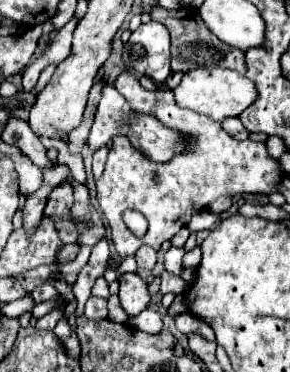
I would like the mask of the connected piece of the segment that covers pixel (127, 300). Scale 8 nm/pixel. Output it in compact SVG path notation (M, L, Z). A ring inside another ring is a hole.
M136 273L120 275L120 305L128 315L138 315L150 303L148 285Z

